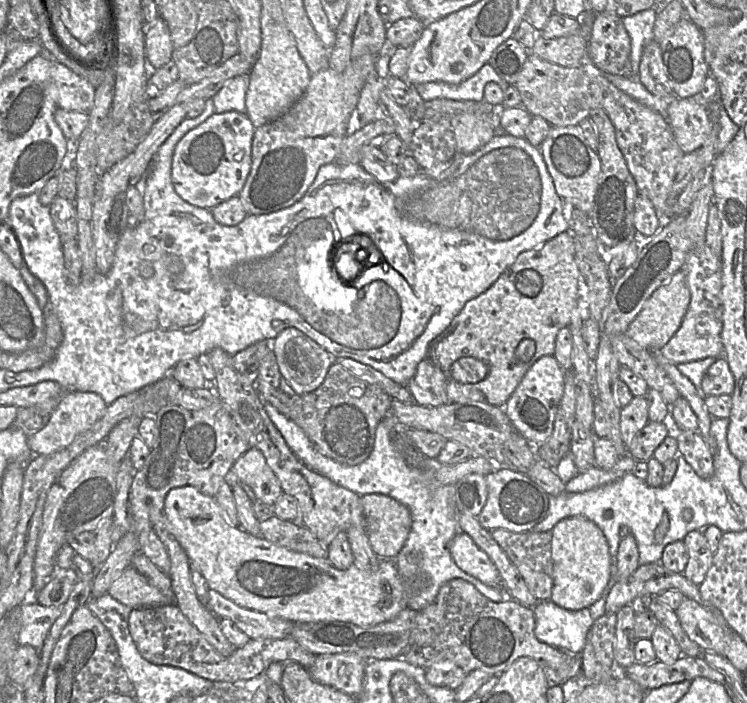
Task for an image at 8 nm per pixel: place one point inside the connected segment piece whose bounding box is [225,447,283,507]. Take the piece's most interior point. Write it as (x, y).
(251, 469)

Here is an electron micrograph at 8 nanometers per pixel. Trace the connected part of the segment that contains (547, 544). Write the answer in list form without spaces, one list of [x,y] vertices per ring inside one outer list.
[[[493,529],[490,535],[506,553],[531,594],[539,602],[549,600],[553,589],[551,532],[513,532],[506,529]]]

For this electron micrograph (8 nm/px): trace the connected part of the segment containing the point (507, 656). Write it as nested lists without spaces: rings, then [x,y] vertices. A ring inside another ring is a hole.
[[[452,579],[441,585],[434,601],[420,610],[419,613],[416,643],[402,657],[397,658],[414,666],[427,670],[439,661],[449,660],[468,672],[479,669],[493,675],[499,675],[517,659],[530,657],[542,667],[550,685],[563,685],[581,675],[582,659],[580,654],[565,652],[536,638],[533,608],[524,606],[513,599],[492,602],[478,592],[472,584],[463,579]]]

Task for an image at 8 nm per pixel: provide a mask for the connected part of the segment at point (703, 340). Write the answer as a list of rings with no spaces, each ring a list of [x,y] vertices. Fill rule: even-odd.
[[[705,243],[692,249],[680,269],[684,272],[690,290],[690,304],[680,328],[666,345],[660,349],[660,354],[668,361],[678,365],[708,357],[721,357],[724,352],[722,343],[722,265]]]

